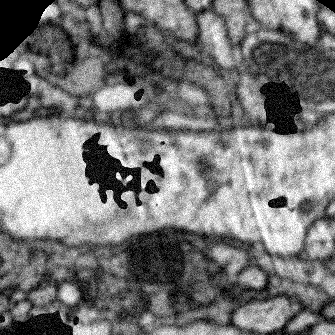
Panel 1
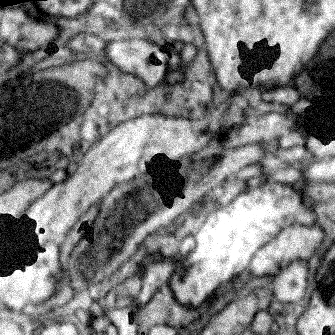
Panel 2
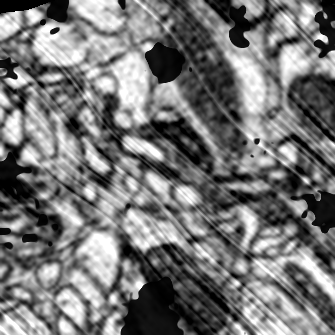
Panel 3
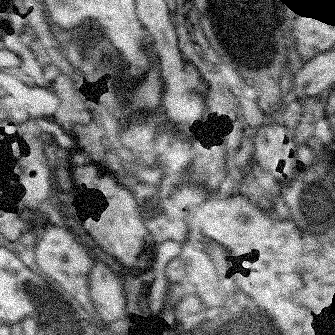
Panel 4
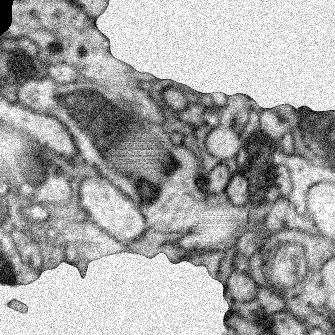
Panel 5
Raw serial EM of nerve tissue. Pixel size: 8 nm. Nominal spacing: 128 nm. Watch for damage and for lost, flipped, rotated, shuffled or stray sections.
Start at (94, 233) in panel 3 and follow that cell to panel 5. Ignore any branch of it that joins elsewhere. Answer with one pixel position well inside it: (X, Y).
(107, 208)

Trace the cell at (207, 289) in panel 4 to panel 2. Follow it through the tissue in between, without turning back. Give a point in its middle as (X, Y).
(133, 211)

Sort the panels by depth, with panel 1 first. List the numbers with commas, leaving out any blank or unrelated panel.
1, 4, 2, 5, 3

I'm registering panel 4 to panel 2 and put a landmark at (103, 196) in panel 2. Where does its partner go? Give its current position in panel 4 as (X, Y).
(151, 60)

